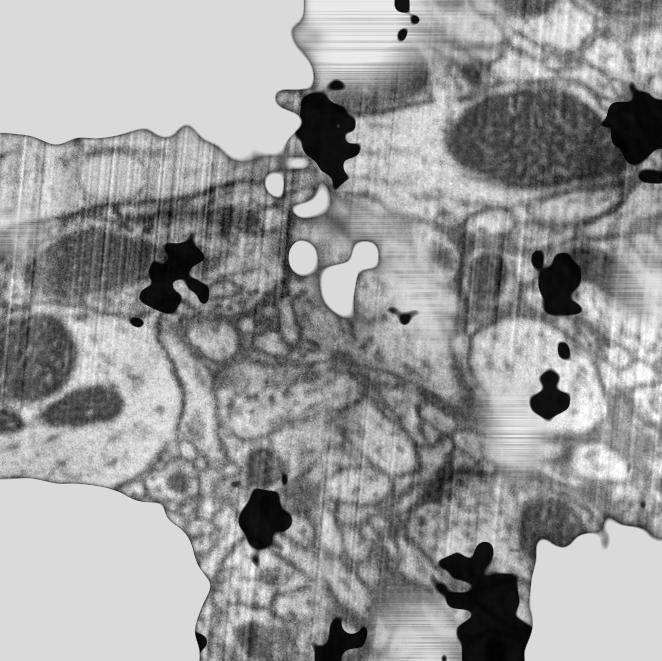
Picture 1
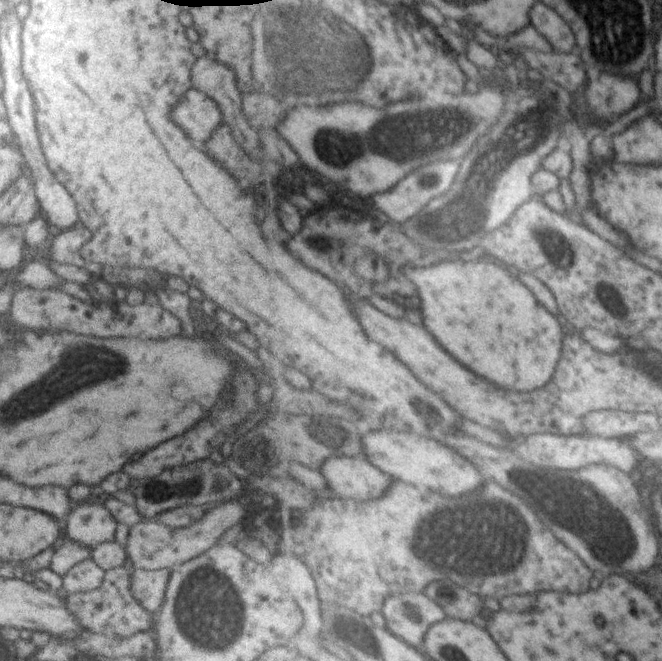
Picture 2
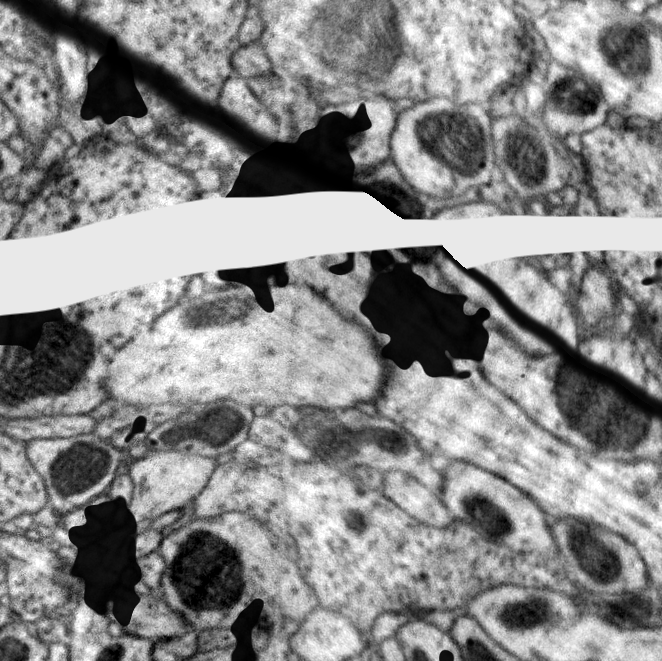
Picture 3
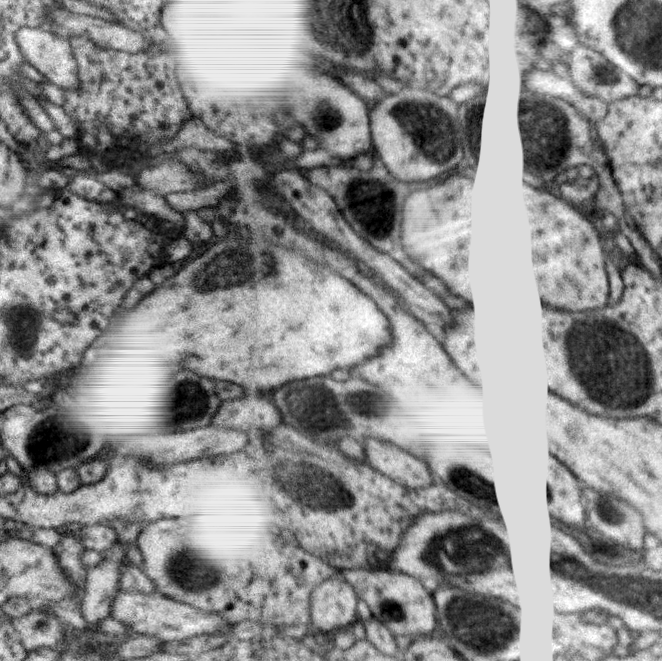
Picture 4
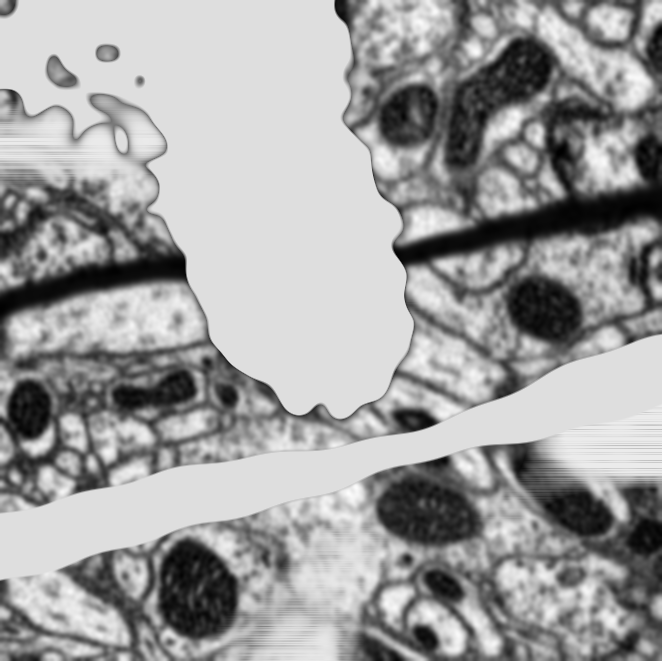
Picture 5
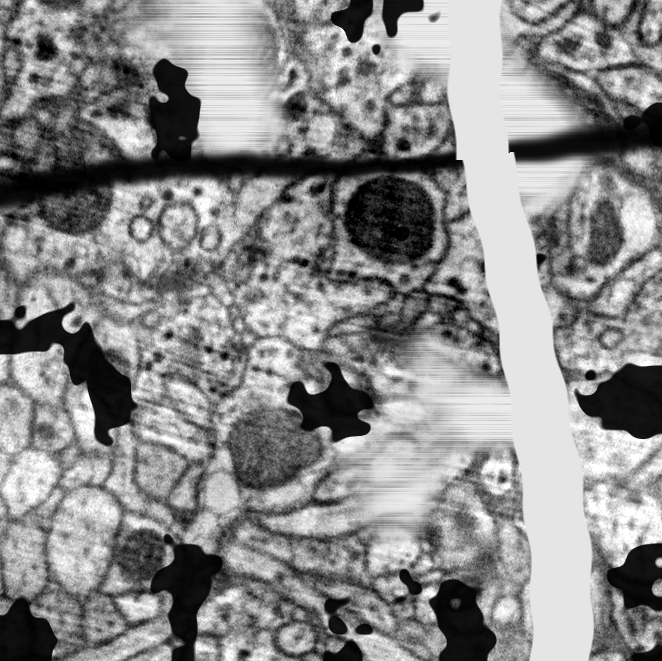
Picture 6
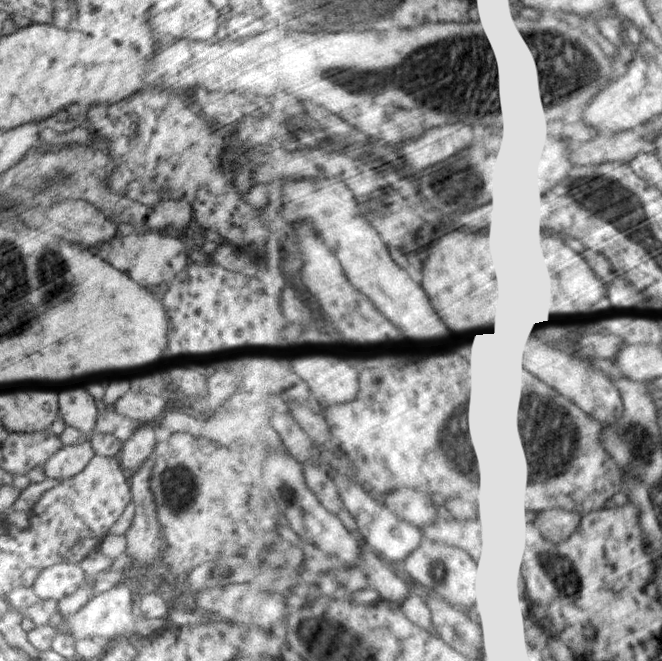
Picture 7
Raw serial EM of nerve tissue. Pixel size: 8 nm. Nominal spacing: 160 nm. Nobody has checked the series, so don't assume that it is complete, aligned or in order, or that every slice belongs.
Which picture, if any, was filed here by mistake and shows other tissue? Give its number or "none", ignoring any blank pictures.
6

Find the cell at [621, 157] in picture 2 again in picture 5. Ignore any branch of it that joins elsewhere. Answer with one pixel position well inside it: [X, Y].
[618, 75]

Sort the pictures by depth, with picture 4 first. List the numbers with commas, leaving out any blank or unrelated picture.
4, 3, 5, 2, 7, 1

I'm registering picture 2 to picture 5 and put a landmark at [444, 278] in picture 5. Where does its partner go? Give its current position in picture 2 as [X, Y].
[477, 367]

